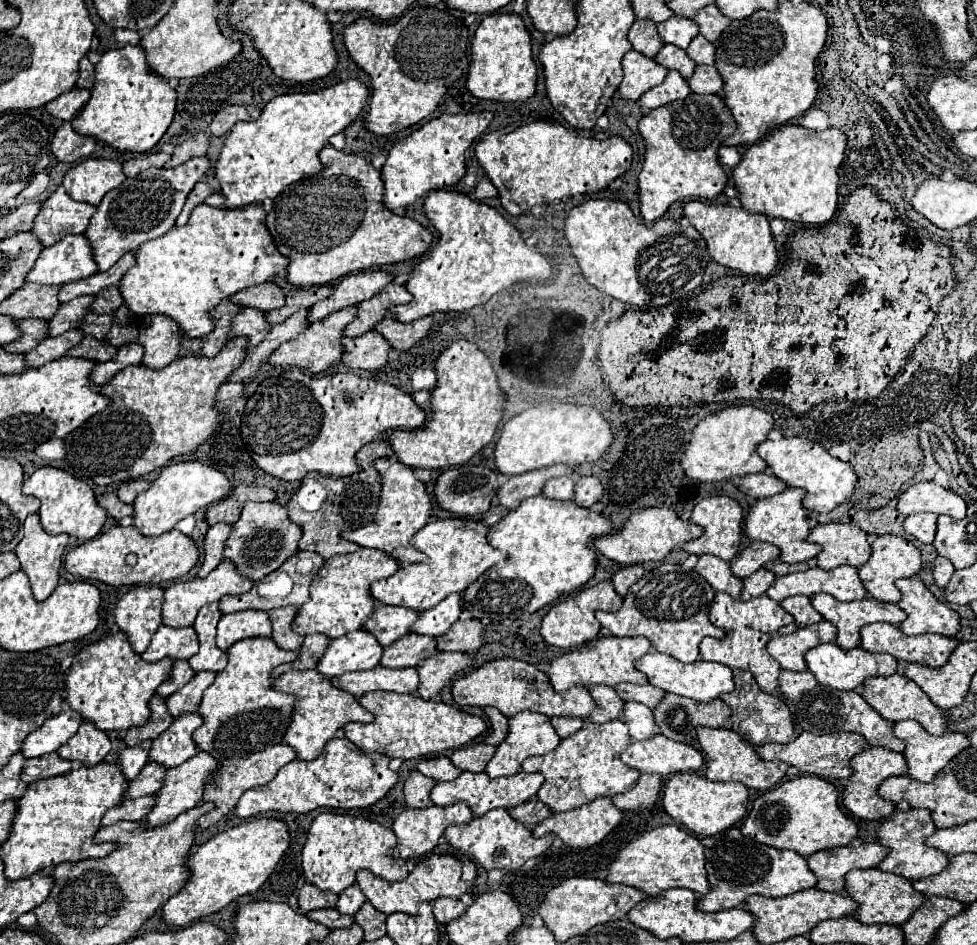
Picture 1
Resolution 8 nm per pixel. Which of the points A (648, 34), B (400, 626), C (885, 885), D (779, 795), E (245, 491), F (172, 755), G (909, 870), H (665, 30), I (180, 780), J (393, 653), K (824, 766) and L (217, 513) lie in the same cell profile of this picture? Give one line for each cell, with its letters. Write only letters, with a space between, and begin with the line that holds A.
A
B
C
D
E L
F
G
H
I
J
K

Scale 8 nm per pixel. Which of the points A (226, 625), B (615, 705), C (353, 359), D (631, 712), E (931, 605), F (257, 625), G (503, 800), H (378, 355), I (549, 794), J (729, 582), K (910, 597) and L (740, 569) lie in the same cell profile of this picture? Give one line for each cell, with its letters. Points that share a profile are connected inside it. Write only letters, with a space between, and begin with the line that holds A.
A F
B
C H
D
E K
G
I
J
L

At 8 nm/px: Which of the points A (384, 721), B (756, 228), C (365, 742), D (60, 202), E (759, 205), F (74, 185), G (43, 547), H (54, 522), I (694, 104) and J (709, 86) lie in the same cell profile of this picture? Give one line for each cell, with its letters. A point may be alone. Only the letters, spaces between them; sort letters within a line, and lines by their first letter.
A C
B
D
E
F
G
H
I
J

